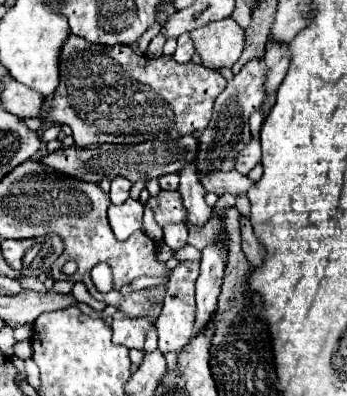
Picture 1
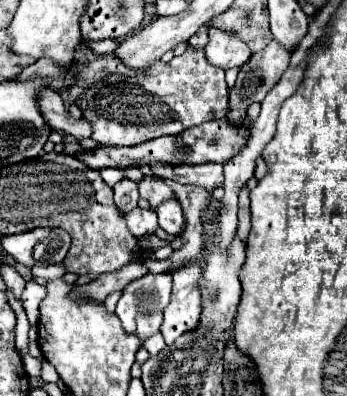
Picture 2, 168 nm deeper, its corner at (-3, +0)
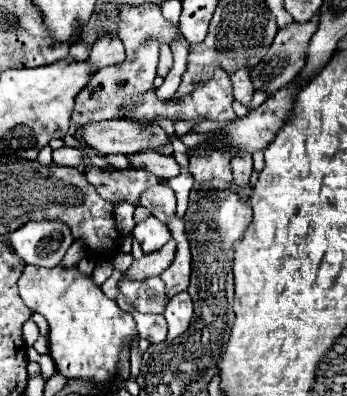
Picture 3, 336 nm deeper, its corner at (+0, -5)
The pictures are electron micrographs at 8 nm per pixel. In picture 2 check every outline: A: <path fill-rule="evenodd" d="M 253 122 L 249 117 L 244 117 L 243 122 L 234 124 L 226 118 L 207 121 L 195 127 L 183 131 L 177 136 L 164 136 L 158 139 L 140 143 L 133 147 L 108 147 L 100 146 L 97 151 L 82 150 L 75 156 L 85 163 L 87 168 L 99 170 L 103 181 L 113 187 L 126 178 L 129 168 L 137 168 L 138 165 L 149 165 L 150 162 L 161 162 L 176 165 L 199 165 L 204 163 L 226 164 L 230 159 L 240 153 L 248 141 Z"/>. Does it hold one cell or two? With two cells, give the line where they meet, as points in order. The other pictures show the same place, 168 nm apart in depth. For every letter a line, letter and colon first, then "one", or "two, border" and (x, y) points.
A: two, border (99, 170), (104, 166), (114, 166), (125, 171)

